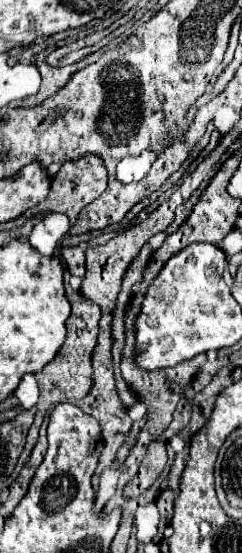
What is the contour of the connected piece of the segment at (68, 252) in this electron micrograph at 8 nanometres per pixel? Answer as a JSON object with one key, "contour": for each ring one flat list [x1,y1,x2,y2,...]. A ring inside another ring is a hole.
{"contour":[[74,246,74,248,62,248,62,258,66,260,68,264,68,270,72,276,80,276,84,278,84,270,86,270,86,256,84,256,84,250]]}

